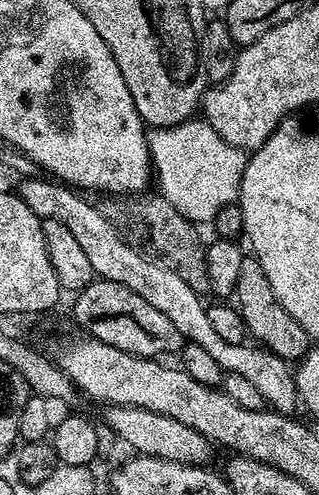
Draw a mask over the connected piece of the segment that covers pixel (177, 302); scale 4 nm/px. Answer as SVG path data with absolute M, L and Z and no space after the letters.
M46 176L22 178L19 183L16 187L18 198L24 200L24 204L28 204L28 208L32 208L32 212L36 212L38 218L60 220L60 224L64 224L64 228L68 228L68 232L76 236L80 248L84 248L84 253L99 279L115 281L116 284L130 288L145 303L152 304L157 311L168 316L183 334L185 341L194 342L200 348L205 348L226 374L244 376L249 383L254 384L269 409L288 415L293 415L294 409L299 409L300 397L294 383L291 363L285 362L271 350L257 344L228 344L228 340L224 340L212 328L203 295L188 288L188 284L184 284L184 280L180 280L176 272L148 260L140 252L133 250L116 232L116 228L112 228L112 224L102 214L101 209L86 199L89 197Z

